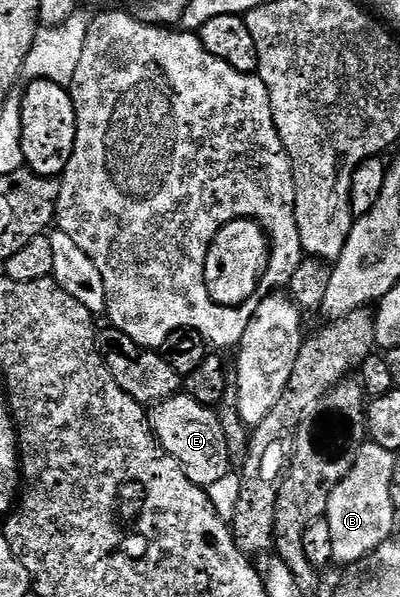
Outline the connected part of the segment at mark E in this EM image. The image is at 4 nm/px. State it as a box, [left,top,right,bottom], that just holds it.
[150,393,233,489]

